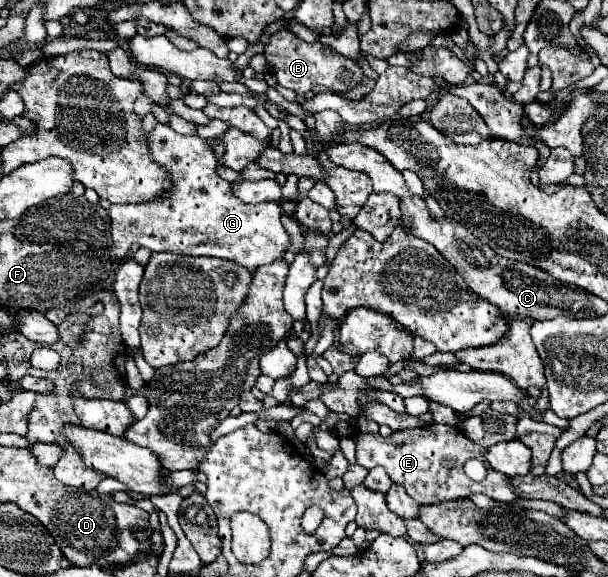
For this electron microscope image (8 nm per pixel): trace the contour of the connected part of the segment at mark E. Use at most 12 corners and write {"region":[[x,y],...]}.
{"region":[[448,425],[354,431],[356,461],[382,465],[422,505],[484,493],[514,501],[508,477],[464,463],[486,449]]}

